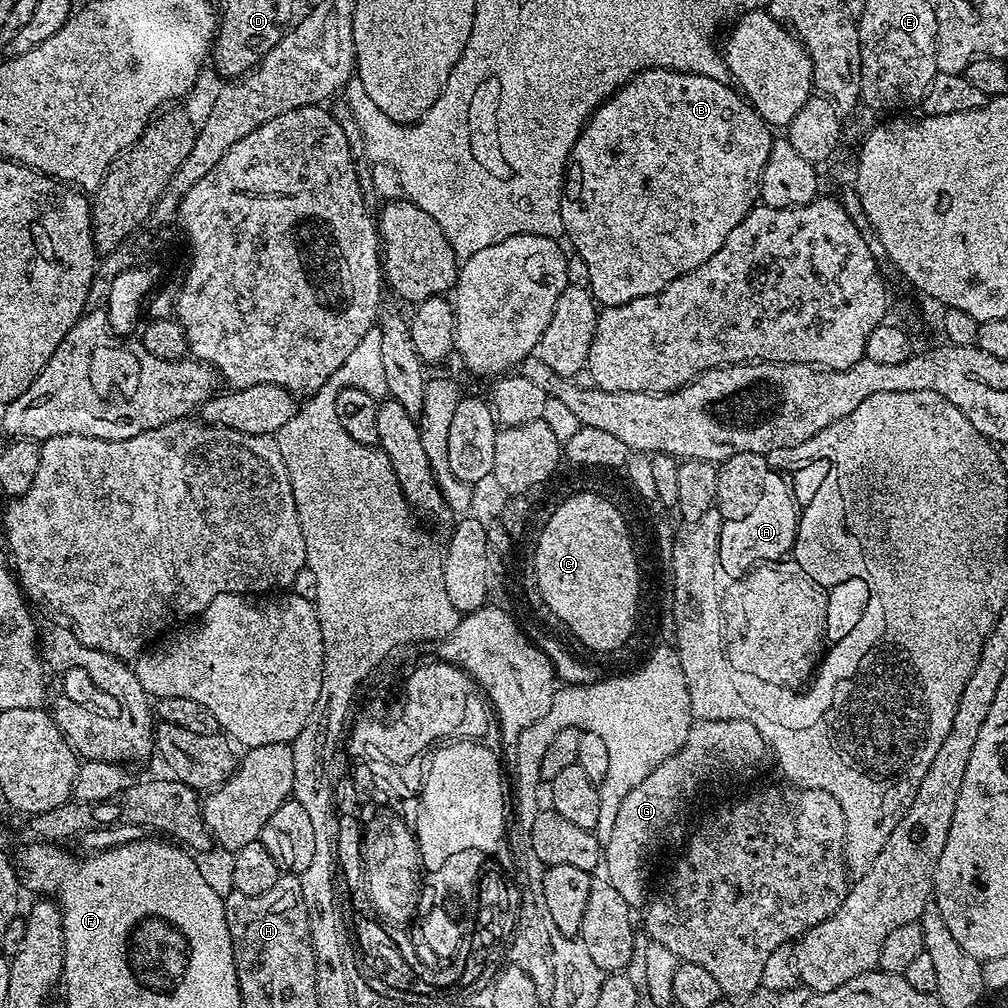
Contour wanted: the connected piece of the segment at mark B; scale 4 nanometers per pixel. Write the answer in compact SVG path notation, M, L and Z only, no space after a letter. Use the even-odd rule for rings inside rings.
M647 68L645 72L638 72L627 84L623 84L621 88L617 88L599 108L589 117L584 129L580 131L580 137L576 139L576 144L572 148L570 163L566 169L566 179L564 181L564 191L560 198L560 213L562 214L562 222L564 223L564 236L573 244L575 255L582 258L582 262L586 262L586 266L590 270L590 291L593 300L597 305L604 308L613 308L614 306L622 306L626 302L634 302L634 298L646 298L650 294L658 294L666 286L670 286L670 282L674 282L682 274L686 274L690 270L694 270L698 266L702 266L702 262L706 262L710 258L714 258L714 254L718 254L718 250L722 250L722 244L726 242L726 238L730 238L730 232L734 230L734 226L738 226L738 222L742 222L746 218L746 214L757 207L758 193L760 191L760 175L764 169L764 164L770 158L770 150L774 139L773 129L764 123L756 109L748 103L747 99L735 87L727 88L729 85L722 80L714 78L706 78L699 76L693 72L670 72L658 68Z

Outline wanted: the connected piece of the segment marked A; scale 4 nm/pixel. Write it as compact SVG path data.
M773 471L768 475L768 484L764 484L764 500L760 500L760 508L752 508L752 512L734 516L730 521L721 521L719 561L724 576L737 580L759 563L773 563L783 559L793 549L797 527L796 502L785 491L779 471Z

